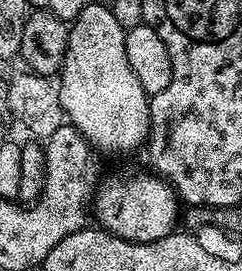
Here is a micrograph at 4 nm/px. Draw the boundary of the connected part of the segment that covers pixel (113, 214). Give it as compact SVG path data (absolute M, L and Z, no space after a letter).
M142 173L139 177L130 177L127 181L110 181L102 185L92 197L92 217L107 233L116 235L125 241L148 243L164 239L175 232L180 221L180 198L169 180Z

